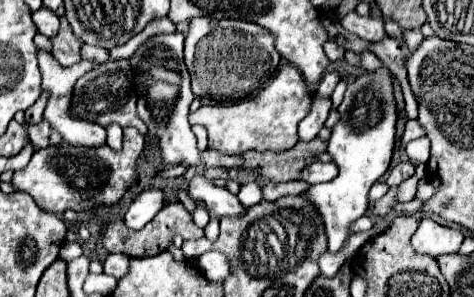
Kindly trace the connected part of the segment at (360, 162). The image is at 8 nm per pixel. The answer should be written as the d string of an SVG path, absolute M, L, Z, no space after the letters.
M380 68L358 76L352 84L348 84L338 112L340 120L332 128L328 154L338 164L340 174L332 182L314 184L304 192L304 196L316 206L318 214L322 216L330 252L338 252L342 248L344 240L350 236L348 226L366 214L368 190L378 178L384 176L390 166L398 118L392 90L392 72L388 68Z

